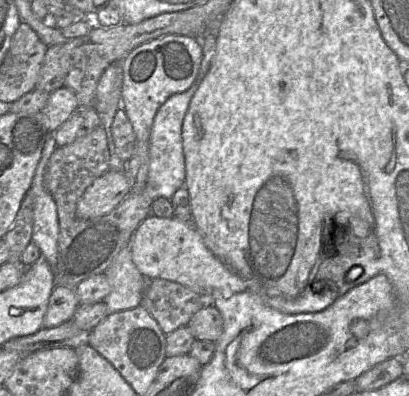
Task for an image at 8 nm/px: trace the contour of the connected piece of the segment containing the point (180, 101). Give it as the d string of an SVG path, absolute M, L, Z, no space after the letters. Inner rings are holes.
M205 33L199 36L203 50L203 57L197 77L191 87L181 93L171 95L157 110L150 133L149 141L149 169L147 184L152 192L152 199L155 197L164 197L171 199L174 193L185 184L185 160L182 144L182 124L189 103L205 78L212 57L216 50L216 35Z

